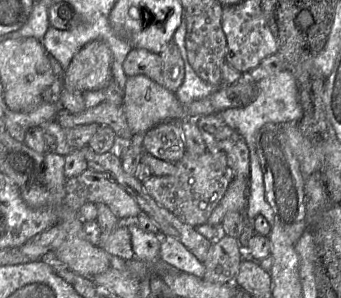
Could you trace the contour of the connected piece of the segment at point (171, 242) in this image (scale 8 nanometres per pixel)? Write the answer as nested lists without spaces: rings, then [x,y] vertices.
[[[162,235],[160,258],[177,269],[203,277],[204,264],[178,239],[173,236]]]

